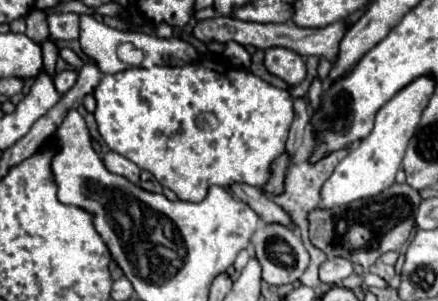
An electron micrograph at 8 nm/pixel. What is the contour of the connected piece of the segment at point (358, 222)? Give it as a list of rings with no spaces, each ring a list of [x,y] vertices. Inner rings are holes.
[[[393,184],[371,200],[357,200],[355,204],[311,212],[311,242],[321,248],[329,258],[349,258],[353,264],[363,262],[365,254],[365,270],[375,264],[385,252],[399,252],[401,246],[409,240],[409,234],[415,226],[415,210],[421,202],[417,190],[409,184]]]

